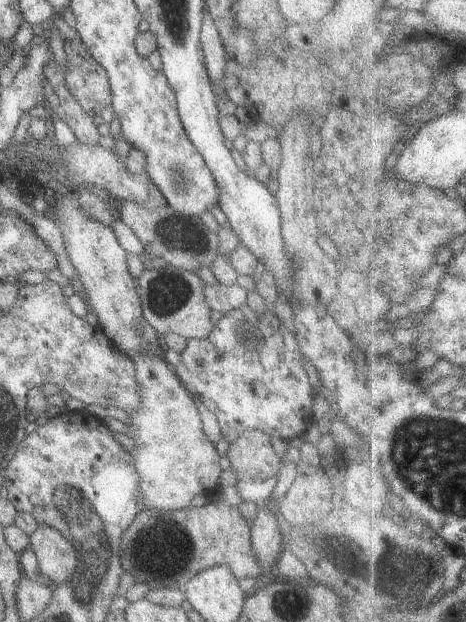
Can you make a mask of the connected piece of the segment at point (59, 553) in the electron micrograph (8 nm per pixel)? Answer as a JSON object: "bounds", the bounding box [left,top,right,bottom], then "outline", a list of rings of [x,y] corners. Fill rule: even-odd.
{"bounds":[28,519,75,588],"outline":[[[37,519],[36,528],[29,534],[28,548],[34,552],[37,572],[50,580],[50,588],[66,582],[75,572],[75,548],[62,533],[50,528],[41,519]]]}

